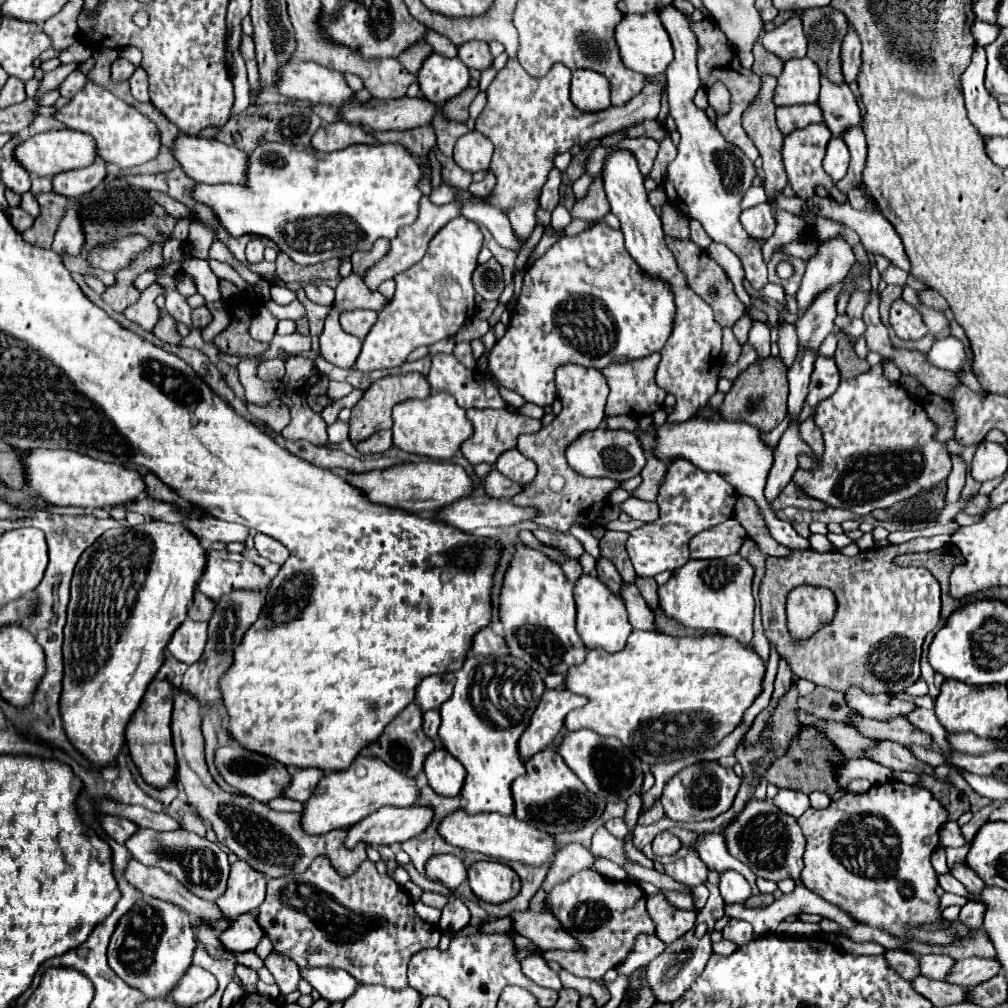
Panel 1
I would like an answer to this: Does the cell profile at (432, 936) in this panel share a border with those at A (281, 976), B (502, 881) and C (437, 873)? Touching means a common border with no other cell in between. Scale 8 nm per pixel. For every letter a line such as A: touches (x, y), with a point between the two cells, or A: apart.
A: touches (284, 954)
B: apart
C: apart

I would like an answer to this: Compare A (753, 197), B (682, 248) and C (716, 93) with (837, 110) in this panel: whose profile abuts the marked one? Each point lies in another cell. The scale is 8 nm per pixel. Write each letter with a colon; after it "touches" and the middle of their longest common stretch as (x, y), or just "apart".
A: apart
B: apart
C: apart

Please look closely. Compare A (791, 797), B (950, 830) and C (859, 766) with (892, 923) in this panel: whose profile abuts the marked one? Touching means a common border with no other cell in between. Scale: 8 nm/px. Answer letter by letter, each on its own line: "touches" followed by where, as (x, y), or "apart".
A: touches (803, 813)
B: touches (939, 830)
C: touches (883, 782)

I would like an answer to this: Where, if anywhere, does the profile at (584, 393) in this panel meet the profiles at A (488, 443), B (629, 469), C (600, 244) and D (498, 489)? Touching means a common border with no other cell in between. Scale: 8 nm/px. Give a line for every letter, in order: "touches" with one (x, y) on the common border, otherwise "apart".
A: touches (524, 433)
B: touches (577, 471)
C: touches (571, 363)
D: touches (520, 491)

